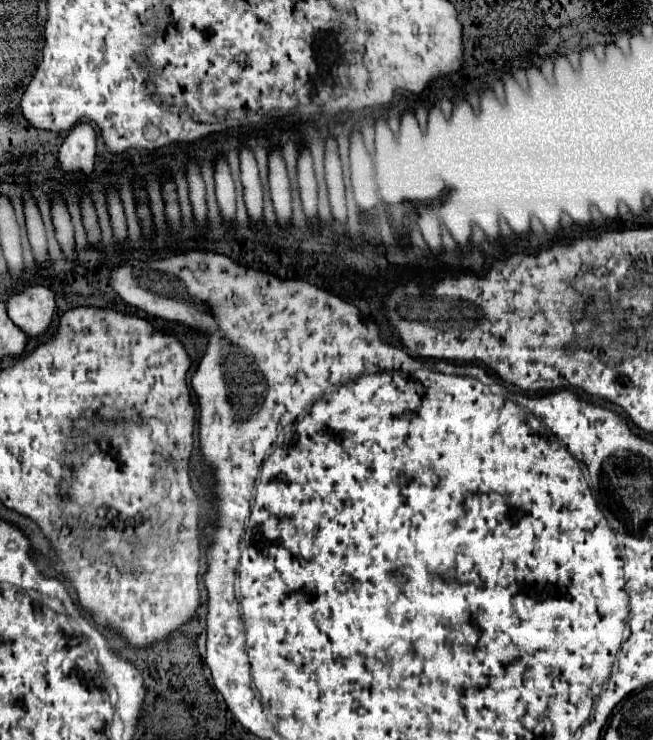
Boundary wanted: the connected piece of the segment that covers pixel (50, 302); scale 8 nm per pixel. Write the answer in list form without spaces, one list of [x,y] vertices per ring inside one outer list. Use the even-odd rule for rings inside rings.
[[[28,286],[18,294],[12,294],[6,302],[10,320],[20,326],[28,336],[42,336],[54,316],[54,294],[46,286]]]

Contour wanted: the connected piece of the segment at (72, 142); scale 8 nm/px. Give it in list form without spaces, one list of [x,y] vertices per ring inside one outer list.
[[[78,124],[66,136],[58,152],[58,162],[62,172],[84,172],[90,174],[96,156],[96,134],[90,124]]]

